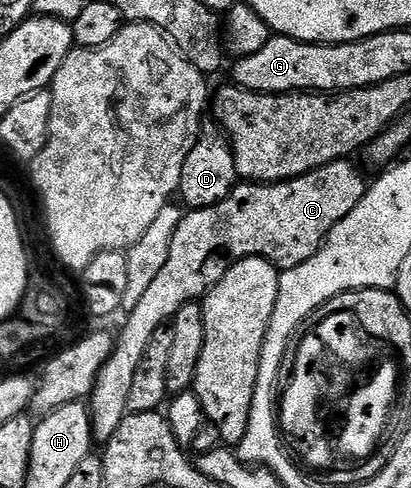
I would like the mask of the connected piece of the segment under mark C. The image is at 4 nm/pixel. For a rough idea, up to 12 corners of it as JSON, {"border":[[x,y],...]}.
{"border":[[351,159],[239,183],[184,212],[95,380],[91,436],[127,418],[137,363],[229,266],[319,252],[367,193]]}

